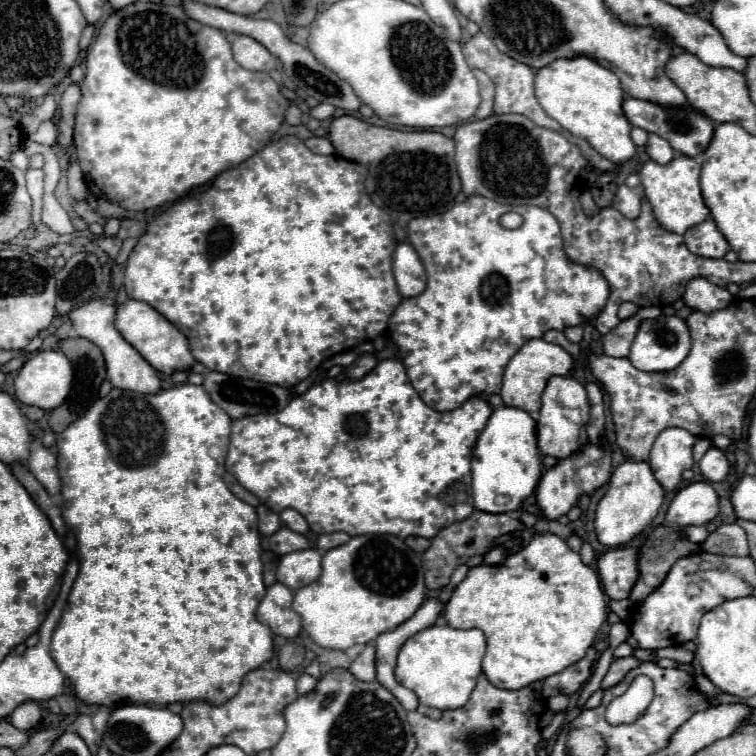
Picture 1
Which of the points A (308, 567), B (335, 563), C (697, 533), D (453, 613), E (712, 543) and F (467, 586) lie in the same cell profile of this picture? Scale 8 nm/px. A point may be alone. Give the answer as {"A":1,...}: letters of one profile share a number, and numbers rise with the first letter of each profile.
{"A":1,"B":2,"C":3,"D":4,"E":5,"F":4}

